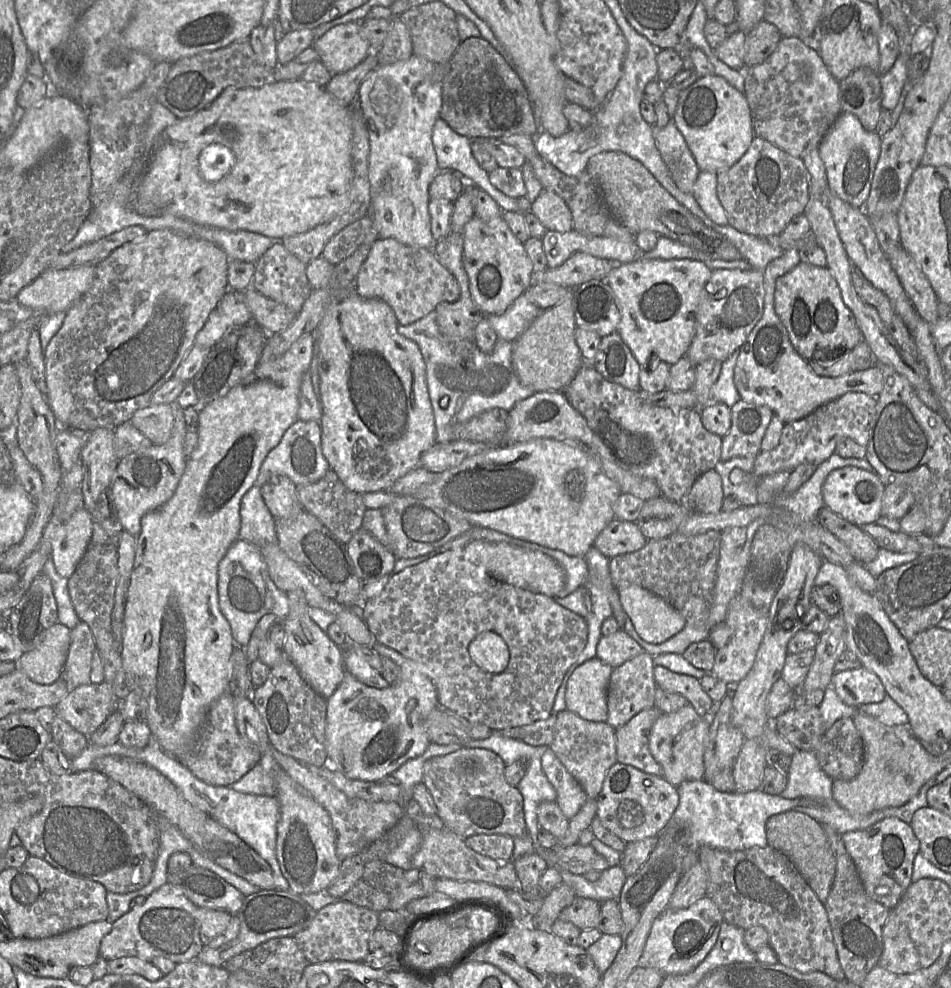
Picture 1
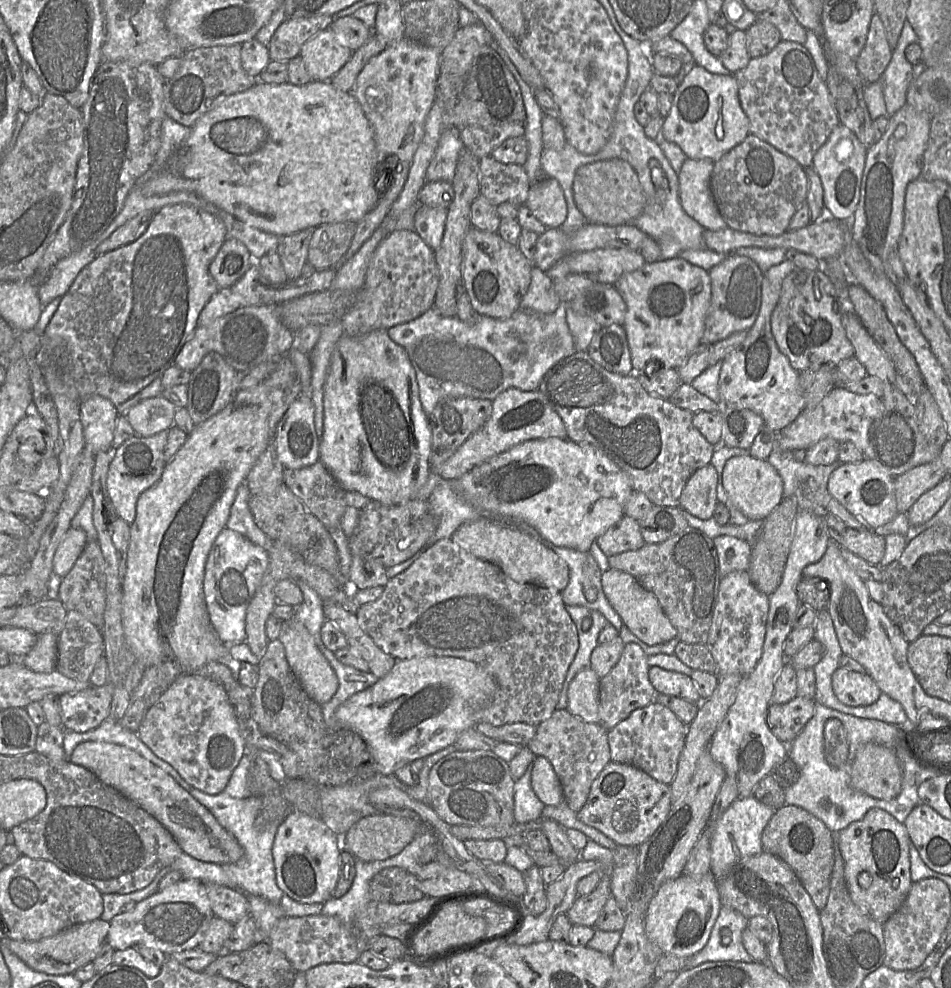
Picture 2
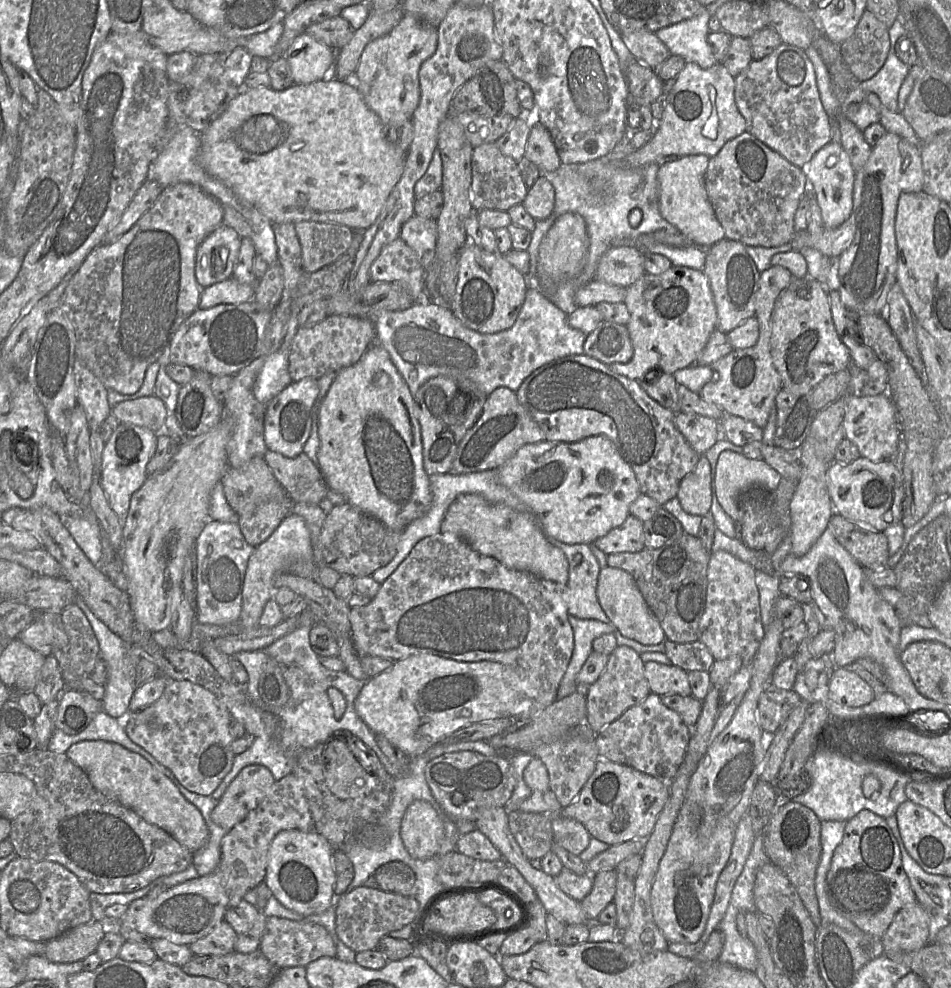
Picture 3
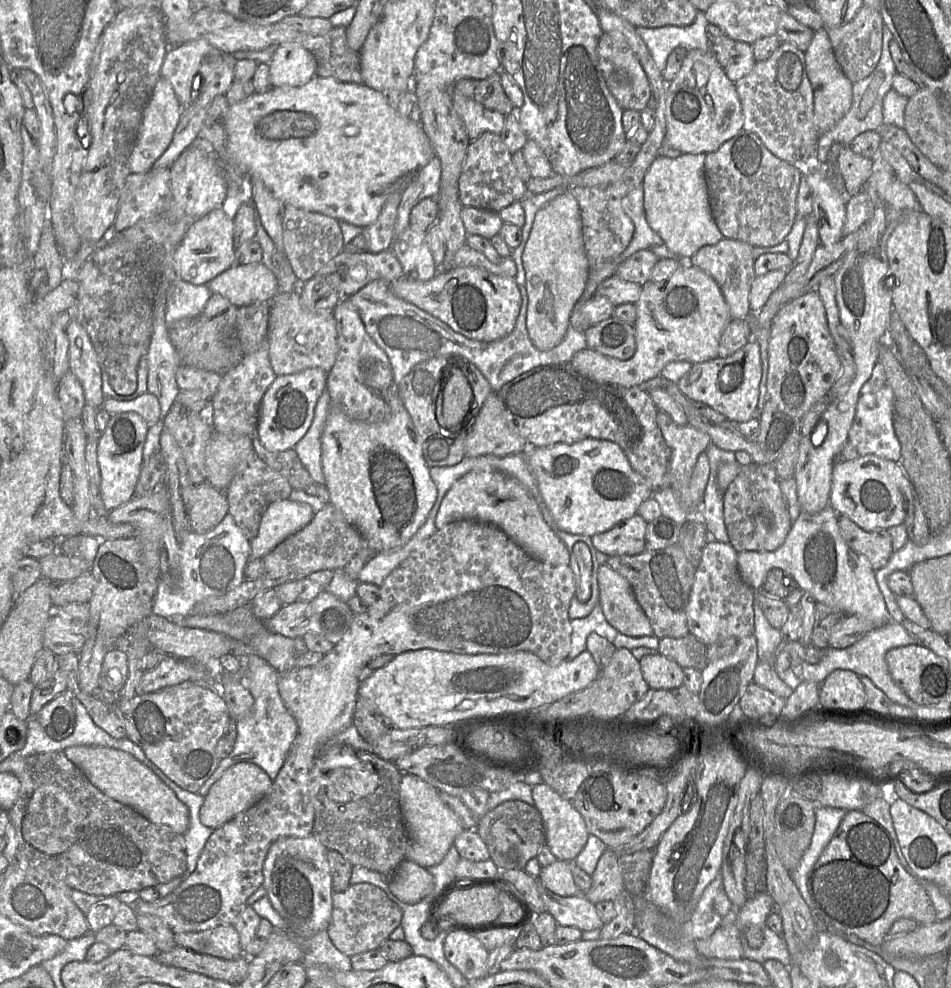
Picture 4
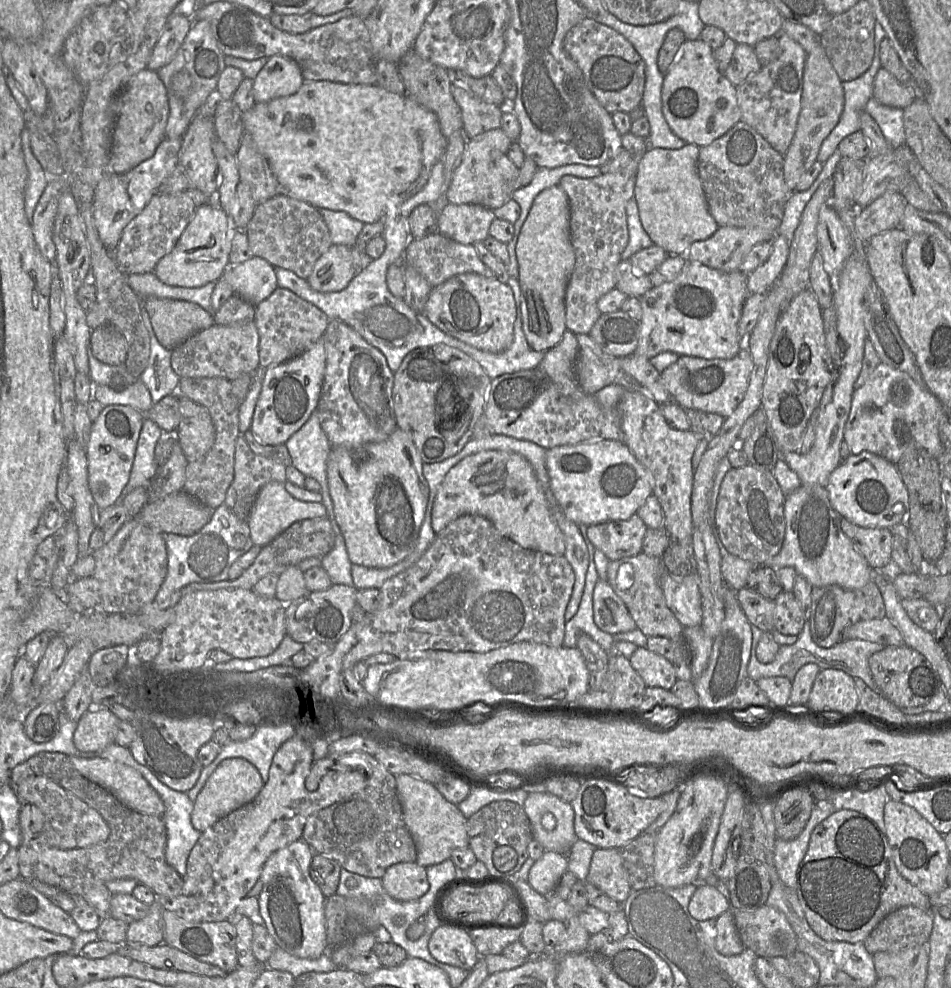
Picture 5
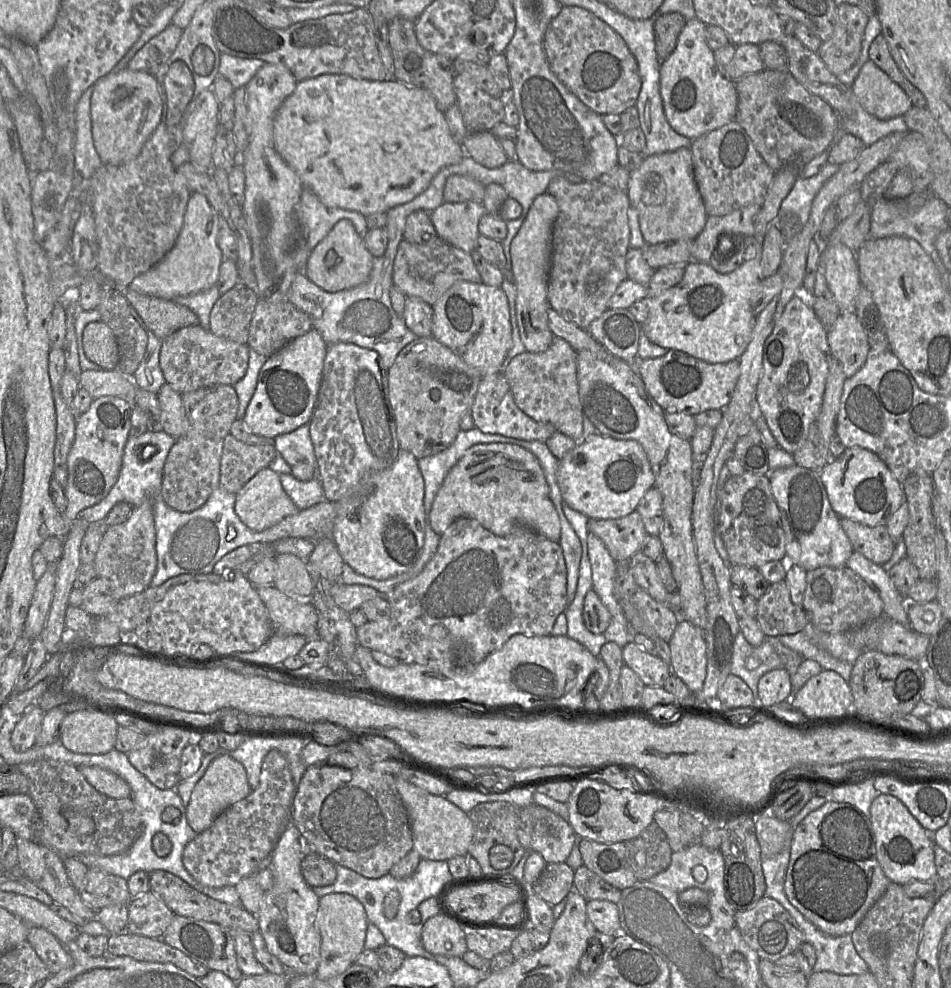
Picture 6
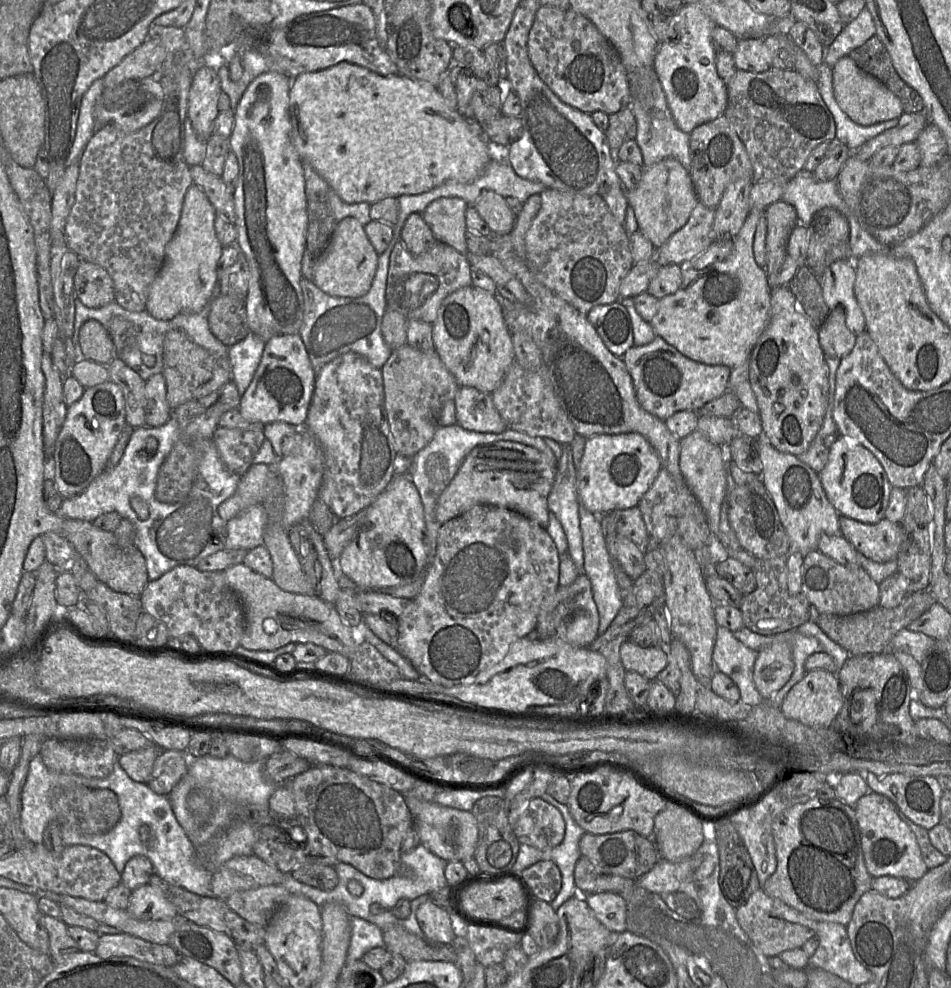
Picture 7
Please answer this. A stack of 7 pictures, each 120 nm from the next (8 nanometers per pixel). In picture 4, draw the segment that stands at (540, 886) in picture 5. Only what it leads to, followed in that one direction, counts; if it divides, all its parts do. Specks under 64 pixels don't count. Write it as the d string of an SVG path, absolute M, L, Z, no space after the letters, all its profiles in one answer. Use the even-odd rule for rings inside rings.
M557 859L552 864L542 867L539 879L547 889L559 896L582 895L572 877L569 861Z

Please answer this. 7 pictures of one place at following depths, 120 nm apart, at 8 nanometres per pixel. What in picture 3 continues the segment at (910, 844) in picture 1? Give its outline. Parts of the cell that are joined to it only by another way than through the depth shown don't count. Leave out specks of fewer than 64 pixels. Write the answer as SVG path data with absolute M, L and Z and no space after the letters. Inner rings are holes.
M861 810L846 822L843 839L834 851L826 876L826 892L841 915L861 931L880 939L901 909L916 904L916 896L902 866L899 845L884 818L869 810Z

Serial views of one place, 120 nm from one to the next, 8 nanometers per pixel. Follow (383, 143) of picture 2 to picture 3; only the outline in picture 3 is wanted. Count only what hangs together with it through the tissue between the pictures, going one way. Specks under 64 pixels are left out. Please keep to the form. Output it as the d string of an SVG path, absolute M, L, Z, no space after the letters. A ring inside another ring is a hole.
M405 14L387 35L369 42L363 50L353 82L369 108L390 127L412 120L420 101L419 69L438 44L437 29Z

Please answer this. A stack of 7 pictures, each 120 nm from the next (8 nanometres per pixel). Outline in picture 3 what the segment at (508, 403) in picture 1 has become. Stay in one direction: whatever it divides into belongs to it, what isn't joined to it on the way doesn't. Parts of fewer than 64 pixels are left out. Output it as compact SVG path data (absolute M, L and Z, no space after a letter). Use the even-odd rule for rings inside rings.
M549 216L536 221L527 249L530 271L526 275L526 297L515 323L509 329L493 334L479 333L464 326L449 306L436 301L420 301L400 311L384 311L372 319L376 343L388 352L412 396L428 379L442 375L468 379L487 396L498 387L516 392L523 381L543 365L566 356L584 354L587 335L571 327L568 315L536 287L539 246L555 220L556 216Z

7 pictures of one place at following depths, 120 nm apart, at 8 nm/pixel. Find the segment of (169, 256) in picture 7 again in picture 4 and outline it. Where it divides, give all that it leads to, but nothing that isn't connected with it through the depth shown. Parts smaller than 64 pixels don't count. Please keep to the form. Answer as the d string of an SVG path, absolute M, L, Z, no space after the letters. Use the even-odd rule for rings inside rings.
M222 207L202 216L189 228L175 249L173 258L177 279L193 285L207 285L235 264L234 219L230 218Z

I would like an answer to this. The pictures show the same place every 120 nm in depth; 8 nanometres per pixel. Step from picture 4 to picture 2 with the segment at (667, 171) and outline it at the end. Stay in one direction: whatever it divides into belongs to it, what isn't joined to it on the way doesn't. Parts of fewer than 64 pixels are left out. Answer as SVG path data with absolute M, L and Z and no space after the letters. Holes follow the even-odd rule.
M687 158L680 172L679 199L685 213L705 230L719 231L727 227L710 188L714 161Z

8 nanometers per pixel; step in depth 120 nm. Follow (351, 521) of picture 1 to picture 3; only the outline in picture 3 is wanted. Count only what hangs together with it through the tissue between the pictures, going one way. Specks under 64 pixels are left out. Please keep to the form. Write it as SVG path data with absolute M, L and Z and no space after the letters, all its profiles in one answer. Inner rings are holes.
M268 449L263 458L294 503L319 505L326 499L329 488L321 471L304 453L288 458Z

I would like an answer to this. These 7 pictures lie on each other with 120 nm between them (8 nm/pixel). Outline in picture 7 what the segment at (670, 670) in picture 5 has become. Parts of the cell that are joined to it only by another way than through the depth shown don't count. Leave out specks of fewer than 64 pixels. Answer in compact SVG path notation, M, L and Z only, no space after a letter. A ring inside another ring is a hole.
M629 639L620 647L620 658L626 671L636 672L649 681L656 680L670 661L667 648L661 644L644 648Z

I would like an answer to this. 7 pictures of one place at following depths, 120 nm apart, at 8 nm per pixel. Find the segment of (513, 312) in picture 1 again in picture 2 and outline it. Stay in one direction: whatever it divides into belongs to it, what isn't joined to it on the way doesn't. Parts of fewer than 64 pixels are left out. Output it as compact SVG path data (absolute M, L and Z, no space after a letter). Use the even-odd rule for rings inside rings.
M532 267L529 288L521 300L520 309L540 314L562 311L563 303L554 291L553 282L547 273Z

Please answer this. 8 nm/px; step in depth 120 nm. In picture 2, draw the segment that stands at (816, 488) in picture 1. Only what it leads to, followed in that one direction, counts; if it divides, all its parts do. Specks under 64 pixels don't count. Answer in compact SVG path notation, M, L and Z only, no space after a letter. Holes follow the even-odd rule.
M777 433L777 440L767 461L776 469L783 481L783 498L797 497L798 510L809 509L815 514L821 514L822 517L827 513L801 494L801 485L812 478L819 487L828 488L830 474L841 465L839 460L829 465L811 465L804 461L797 461L793 458L793 451L784 451L779 447Z

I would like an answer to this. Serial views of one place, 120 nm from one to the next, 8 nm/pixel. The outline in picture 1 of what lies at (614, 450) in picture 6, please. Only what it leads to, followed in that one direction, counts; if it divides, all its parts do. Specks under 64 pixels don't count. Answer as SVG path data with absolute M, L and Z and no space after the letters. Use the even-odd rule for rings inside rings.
M533 438L489 448L437 474L432 484L417 490L415 498L442 508L472 526L496 530L577 557L584 557L600 532L615 519L613 506L622 494L618 484L605 474L593 455L553 438Z

